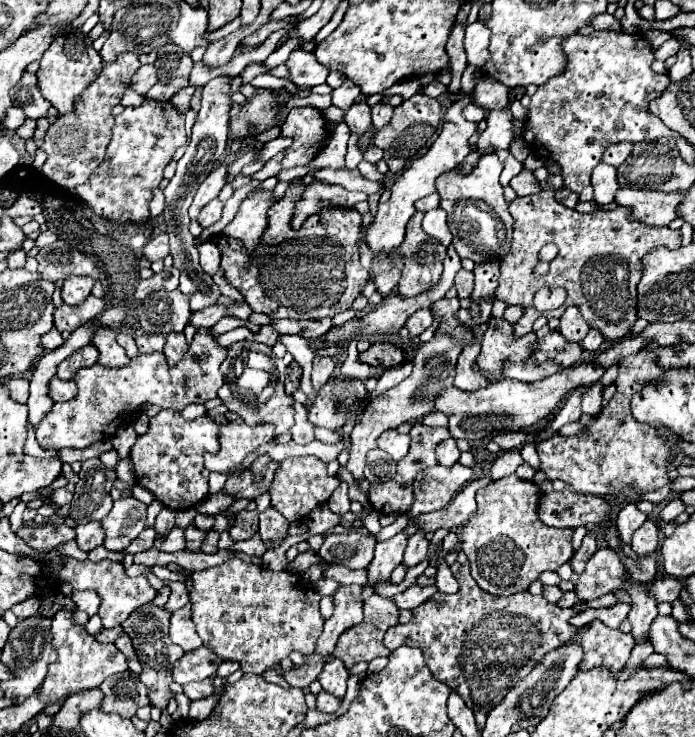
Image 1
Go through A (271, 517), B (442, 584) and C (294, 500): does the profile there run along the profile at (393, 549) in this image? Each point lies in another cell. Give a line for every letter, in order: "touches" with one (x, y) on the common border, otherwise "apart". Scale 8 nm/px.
A: apart
B: apart
C: apart

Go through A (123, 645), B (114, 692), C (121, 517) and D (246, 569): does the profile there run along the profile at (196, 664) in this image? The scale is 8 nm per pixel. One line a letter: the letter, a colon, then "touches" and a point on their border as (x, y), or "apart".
A: apart
B: apart
C: apart
D: touches (214, 652)

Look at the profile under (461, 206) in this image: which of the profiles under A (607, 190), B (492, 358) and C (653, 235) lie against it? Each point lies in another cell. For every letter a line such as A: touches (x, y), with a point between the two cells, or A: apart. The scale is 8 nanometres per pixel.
A: apart
B: apart
C: touches (511, 232)

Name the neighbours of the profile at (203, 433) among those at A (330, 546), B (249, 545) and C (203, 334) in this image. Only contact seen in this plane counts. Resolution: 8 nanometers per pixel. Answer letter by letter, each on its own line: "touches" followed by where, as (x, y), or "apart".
A: apart
B: apart
C: touches (172, 410)

